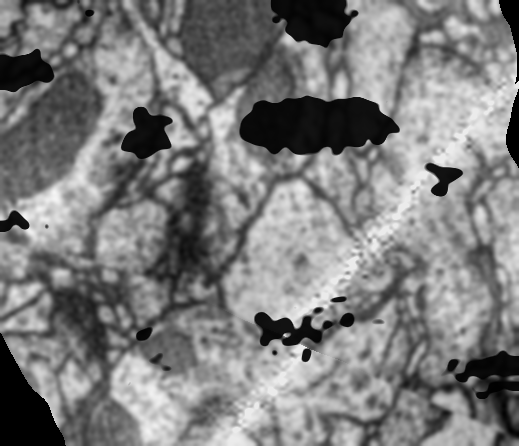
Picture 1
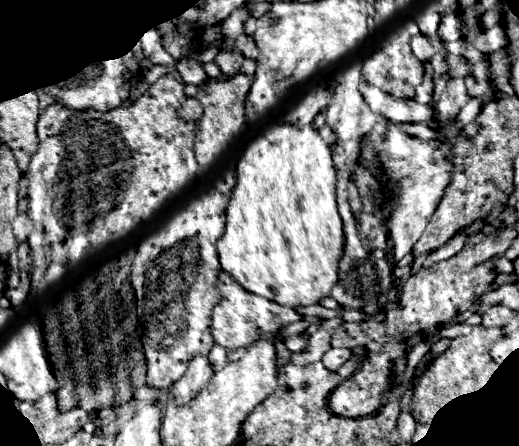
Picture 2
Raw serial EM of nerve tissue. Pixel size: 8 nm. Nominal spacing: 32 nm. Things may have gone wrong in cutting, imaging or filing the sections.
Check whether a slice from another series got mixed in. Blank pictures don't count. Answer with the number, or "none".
none

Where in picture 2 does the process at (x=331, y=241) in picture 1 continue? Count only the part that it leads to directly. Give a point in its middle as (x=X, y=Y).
(x=283, y=189)

